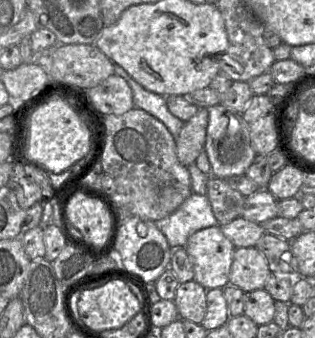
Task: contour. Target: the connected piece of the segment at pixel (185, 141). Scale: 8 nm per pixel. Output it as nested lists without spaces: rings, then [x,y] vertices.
[[[200,108],[184,123],[179,135],[175,138],[177,158],[184,166],[194,163],[204,150],[207,125],[208,108]]]

